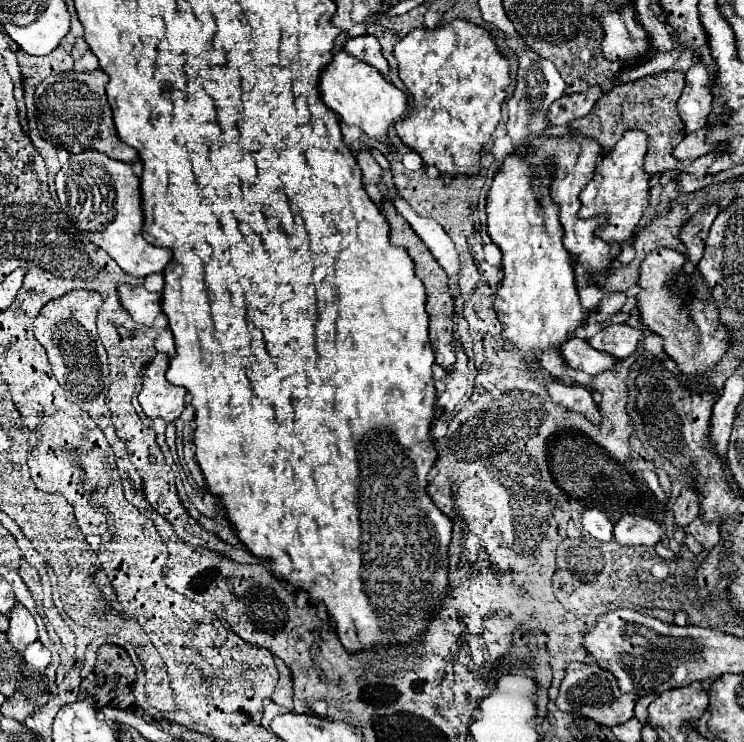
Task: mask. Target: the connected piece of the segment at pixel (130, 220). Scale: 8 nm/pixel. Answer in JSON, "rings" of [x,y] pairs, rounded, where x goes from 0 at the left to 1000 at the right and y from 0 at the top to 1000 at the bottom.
{"rings":[[[112,204],[106,209],[95,209],[93,220],[82,225],[74,239],[74,252],[79,274],[87,282],[98,282],[101,274],[112,276],[112,271],[122,271],[122,263],[128,263],[125,268],[133,276],[128,292],[122,279],[120,290],[106,287],[106,292],[95,298],[106,301],[106,306],[112,306],[109,311],[117,314],[122,327],[141,336],[168,368],[179,373],[198,373],[203,368],[219,368],[222,360],[230,354],[230,336],[208,333],[192,322],[192,274],[187,263],[190,247],[176,230],[176,222],[155,217],[133,204]]]}

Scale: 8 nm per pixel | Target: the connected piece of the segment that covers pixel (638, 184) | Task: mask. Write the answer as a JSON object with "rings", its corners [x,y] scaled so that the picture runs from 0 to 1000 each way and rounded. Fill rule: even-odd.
{"rings":[[[840,177],[835,190],[829,190],[829,195],[824,198],[824,204],[813,206],[808,220],[800,228],[800,236],[794,241],[794,247],[781,257],[778,268],[781,268],[781,292],[797,292],[805,287],[813,287],[819,301],[802,309],[802,317],[810,325],[843,325],[856,301],[862,298],[867,282],[872,279],[872,236],[864,230],[864,214],[870,206],[870,179],[867,177]]]}

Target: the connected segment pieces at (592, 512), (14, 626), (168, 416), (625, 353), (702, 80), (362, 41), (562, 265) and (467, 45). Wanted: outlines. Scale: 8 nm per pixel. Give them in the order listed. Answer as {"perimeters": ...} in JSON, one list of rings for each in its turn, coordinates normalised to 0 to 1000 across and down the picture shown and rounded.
{"perimeters":[[[[789,686],[781,697],[784,713],[794,718],[805,729],[824,729],[824,705],[805,689],[805,686]]],[[[23,813],[20,821],[12,829],[12,850],[9,850],[9,861],[15,864],[15,869],[26,877],[34,877],[44,864],[52,861],[50,856],[50,842],[44,829],[28,815]]],[[[211,476],[198,492],[192,505],[192,522],[187,530],[187,546],[198,562],[216,562],[224,570],[235,567],[249,551],[251,524],[230,519],[222,511],[227,495],[227,478]]],[[[819,438],[808,449],[794,454],[792,465],[797,465],[805,473],[821,476],[829,484],[840,484],[856,470],[856,462],[862,454],[864,454],[864,446],[851,443],[845,438]]],[[[940,82],[921,98],[921,120],[910,136],[913,155],[923,177],[937,177],[950,168],[953,152],[958,147],[956,125],[956,98]]],[[[485,47],[485,50],[466,53],[464,69],[472,77],[480,77],[483,82],[491,82],[493,88],[504,90],[515,104],[523,106],[523,88],[517,82],[517,77],[512,74],[512,63],[501,47]]],[[[684,209],[665,236],[655,263],[655,314],[676,341],[676,376],[660,400],[663,416],[676,435],[676,454],[698,470],[714,508],[733,519],[743,543],[784,559],[805,575],[810,562],[794,524],[778,516],[757,516],[741,505],[730,508],[730,497],[724,495],[722,473],[746,473],[754,478],[754,462],[767,457],[767,446],[789,435],[792,422],[778,408],[767,344],[757,333],[751,282],[735,260],[738,228],[727,228],[727,239],[733,241],[727,252],[727,271],[714,255],[714,236],[716,230],[711,228],[708,214]]],[[[609,26],[585,39],[555,39],[550,50],[542,50],[531,61],[528,74],[536,85],[536,104],[555,128],[558,142],[558,147],[552,147],[552,152],[531,168],[539,190],[560,204],[571,222],[585,222],[593,233],[641,236],[644,204],[660,187],[673,160],[673,139],[679,136],[681,120],[687,115],[684,80],[671,69],[663,44],[633,31],[630,26]]]]}

